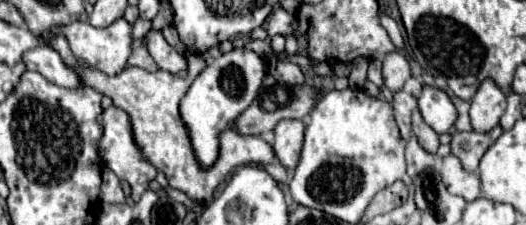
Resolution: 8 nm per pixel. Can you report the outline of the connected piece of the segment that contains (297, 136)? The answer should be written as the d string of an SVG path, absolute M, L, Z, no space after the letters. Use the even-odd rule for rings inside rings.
M281 120L273 130L275 132L273 150L277 160L285 168L295 168L299 162L299 154L303 146L303 130L305 124L301 120Z

